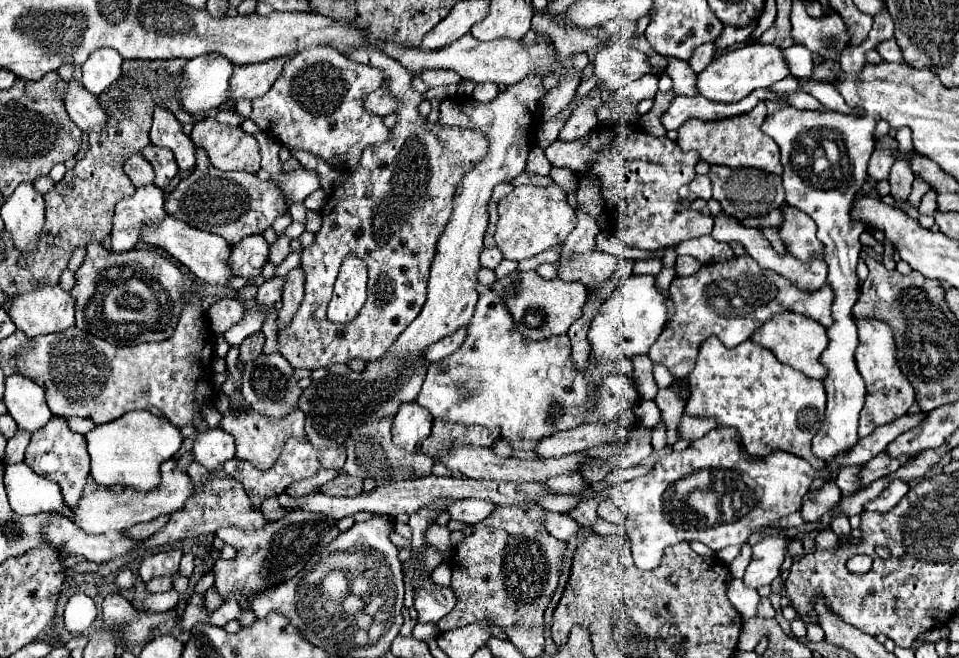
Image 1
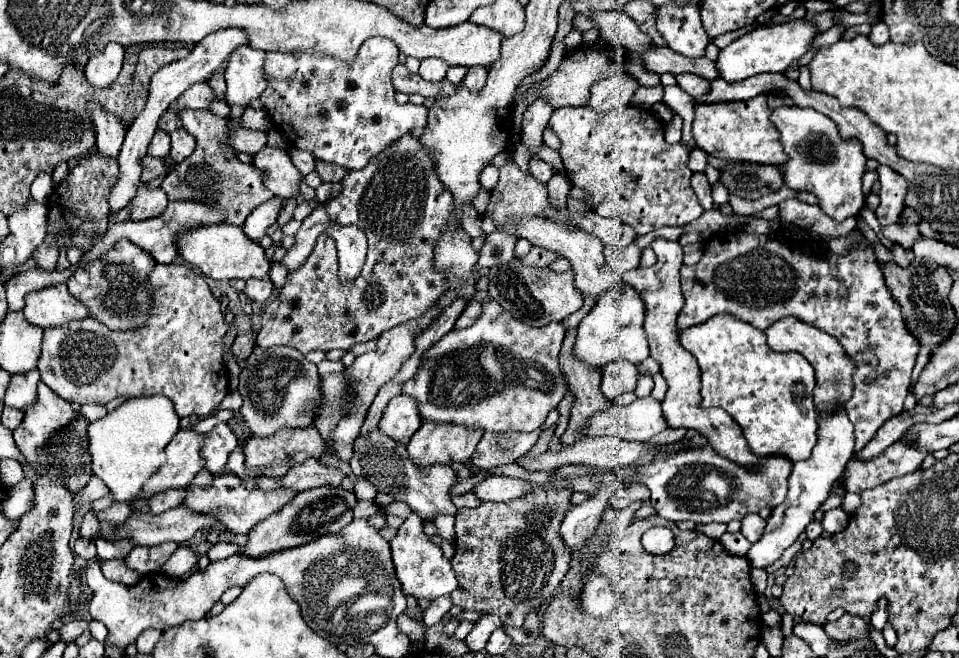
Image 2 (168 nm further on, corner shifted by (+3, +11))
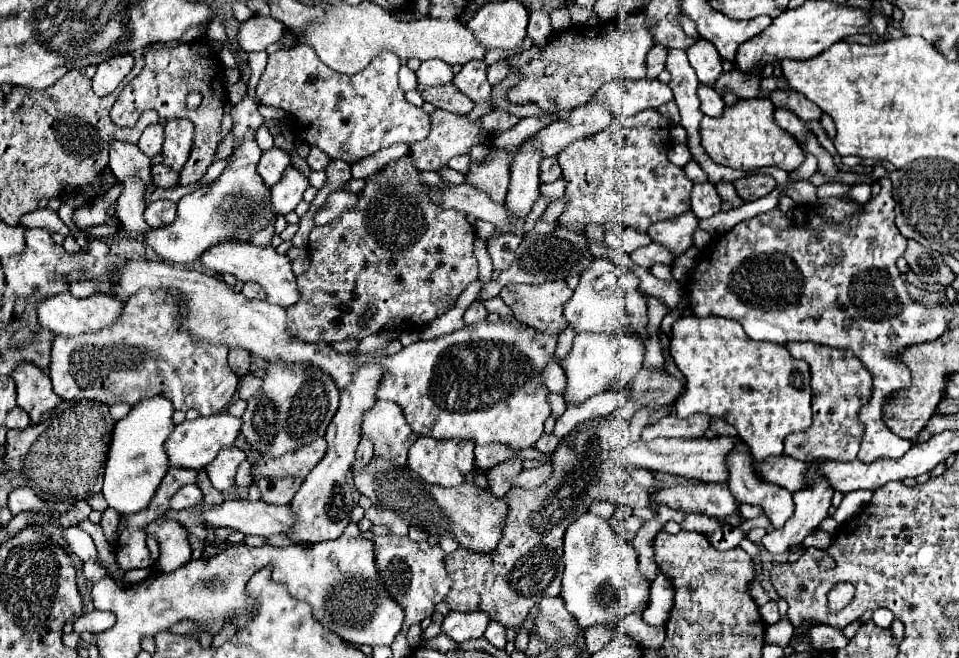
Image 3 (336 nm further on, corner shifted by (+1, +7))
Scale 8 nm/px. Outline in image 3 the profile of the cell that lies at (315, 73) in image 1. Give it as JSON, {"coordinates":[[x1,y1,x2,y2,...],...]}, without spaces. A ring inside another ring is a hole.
{"coordinates":[[298,44,294,48,282,48,268,56,268,66,258,82,256,96,260,98,262,104,282,108,292,116,292,124,294,124,298,140,310,146,318,146,332,160,344,160,348,164,354,164,382,148,388,148,394,144,412,146,414,142,420,142,428,136,430,116,422,108,410,104,404,98,404,92,400,90,398,78,396,78,398,68,400,68,398,56,394,56,392,52,382,52,382,56,376,56,366,70,346,76,328,68,314,54,314,48,310,44]]}

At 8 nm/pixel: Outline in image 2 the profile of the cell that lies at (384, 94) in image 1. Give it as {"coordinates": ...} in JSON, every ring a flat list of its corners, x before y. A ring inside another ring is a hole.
{"coordinates":[[398,64,392,70,392,84,396,92,404,92,404,94,420,94,420,96,452,96,452,92,456,90,456,86,452,82,448,82,446,78,440,82,428,82,424,78,420,78,418,74,410,74,406,70,404,64]]}

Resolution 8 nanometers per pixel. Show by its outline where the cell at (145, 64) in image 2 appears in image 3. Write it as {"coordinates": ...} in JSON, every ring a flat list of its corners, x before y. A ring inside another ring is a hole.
{"coordinates":[[198,38,194,42,200,44,180,44,180,46,166,46,160,50,150,50,146,58,146,66,136,76,128,86,122,88,118,94,118,100,114,102,110,110,110,120,118,126,134,126,140,118,140,114,148,108,156,110,160,118,170,120,170,118,188,118,194,122,194,142,192,142,192,152,188,162,184,164,180,172,180,184,196,184,206,168,214,162,214,154,220,142,220,120,222,120,222,108,226,104,226,92,224,92,224,66,220,60,212,60,218,56,218,50,212,48,208,38],[188,92,200,92,204,96,202,104,194,110,186,108,186,94]]}

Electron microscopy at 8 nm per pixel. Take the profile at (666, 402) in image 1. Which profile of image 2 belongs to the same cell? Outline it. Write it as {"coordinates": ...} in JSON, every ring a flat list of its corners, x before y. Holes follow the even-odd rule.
{"coordinates":[[638,376,636,390,634,390,638,398,648,398,648,396,652,398,652,388,654,388,654,382,650,376]]}

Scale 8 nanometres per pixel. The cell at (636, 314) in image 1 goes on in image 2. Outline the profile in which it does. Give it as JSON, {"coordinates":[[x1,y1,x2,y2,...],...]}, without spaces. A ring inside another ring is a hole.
{"coordinates":[[622,282,616,288,606,290,602,296,598,296,598,302,594,310,578,324,578,336,576,336,576,358,602,368,614,360,630,360,634,364,640,364,650,356,648,352,648,340,644,332,644,300,636,288]]}

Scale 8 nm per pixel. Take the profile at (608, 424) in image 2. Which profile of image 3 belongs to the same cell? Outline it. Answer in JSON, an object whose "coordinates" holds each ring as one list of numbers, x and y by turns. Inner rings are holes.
{"coordinates":[[668,414,652,426,646,426,642,432,642,440,650,438,700,438,710,428,710,416,694,414,690,418,678,418,676,414]]}

